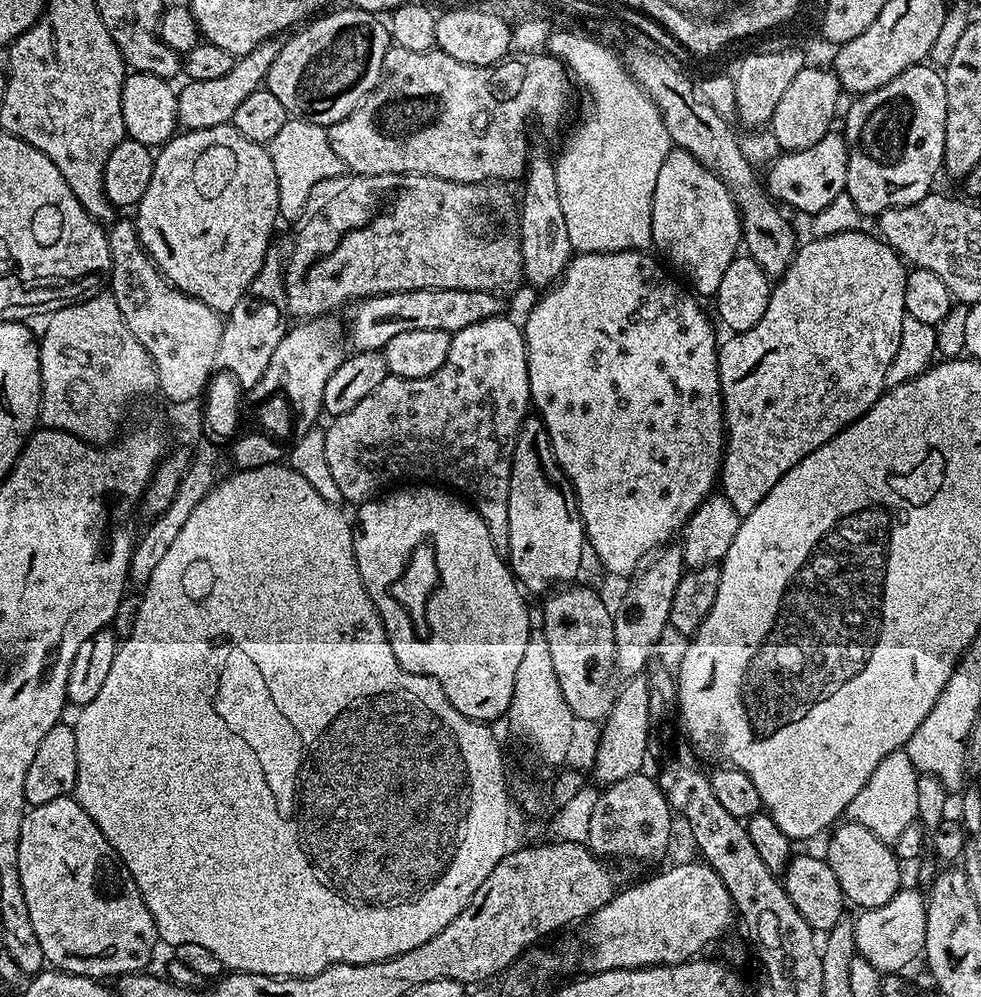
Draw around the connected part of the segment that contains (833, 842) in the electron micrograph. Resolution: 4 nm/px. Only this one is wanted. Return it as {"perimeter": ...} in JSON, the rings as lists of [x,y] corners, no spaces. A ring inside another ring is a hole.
{"perimeter":[[[844,822],[828,838],[826,859],[834,870],[838,886],[842,886],[844,899],[849,905],[857,904],[857,909],[860,910],[886,906],[886,902],[890,902],[890,898],[894,898],[894,894],[900,892],[901,861],[897,860],[895,851],[872,834],[866,826]]]}

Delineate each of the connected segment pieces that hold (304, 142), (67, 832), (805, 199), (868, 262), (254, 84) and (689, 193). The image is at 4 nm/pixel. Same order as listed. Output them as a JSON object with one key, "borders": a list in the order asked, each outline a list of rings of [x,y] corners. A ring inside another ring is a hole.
{"borders":[[[[289,118],[267,145],[267,149],[274,162],[274,174],[278,174],[278,206],[285,221],[296,220],[300,215],[303,217],[304,207],[307,206],[312,191],[323,180],[332,180],[339,172],[345,171],[342,158],[338,158],[330,146],[327,127],[309,120]]],[[[72,796],[54,798],[54,802],[46,802],[37,808],[27,809],[22,830],[20,831],[20,841],[18,842],[18,874],[22,878],[22,894],[26,894],[26,907],[30,909],[30,923],[34,926],[34,934],[38,934],[38,946],[42,946],[42,954],[45,961],[53,969],[62,972],[73,972],[76,976],[90,976],[93,978],[119,978],[131,972],[143,972],[149,967],[152,955],[156,952],[158,937],[156,934],[156,923],[138,890],[138,882],[130,874],[130,870],[125,866],[123,858],[110,846],[110,842],[98,830],[94,818],[82,810],[82,806]]],[[[829,131],[810,149],[785,151],[778,156],[768,172],[766,191],[781,205],[789,204],[800,212],[813,214],[829,206],[834,198],[846,191],[848,144],[839,131]]],[[[864,230],[834,234],[832,237],[809,239],[809,244],[801,243],[796,250],[796,256],[790,266],[772,284],[770,302],[766,306],[766,314],[762,314],[762,322],[758,326],[750,326],[750,330],[729,335],[728,341],[721,343],[718,348],[718,374],[720,375],[720,392],[724,396],[724,459],[718,473],[718,484],[722,494],[730,498],[730,506],[738,510],[743,518],[754,510],[778,486],[778,482],[802,458],[806,458],[818,446],[830,442],[847,424],[853,424],[862,414],[866,414],[878,402],[878,398],[886,391],[886,370],[890,370],[890,362],[894,362],[894,354],[898,354],[898,342],[902,342],[902,322],[905,318],[906,278],[909,269],[902,257],[883,239],[875,235],[867,236]]],[[[273,38],[264,40],[254,50],[250,50],[248,56],[241,56],[233,63],[232,69],[227,74],[222,74],[222,78],[213,78],[206,82],[188,80],[185,88],[179,89],[176,101],[178,102],[178,114],[176,115],[181,129],[193,132],[194,130],[206,130],[210,126],[222,126],[233,119],[238,106],[250,94],[265,87],[270,66],[274,66],[274,58],[282,50],[284,40]]],[[[669,152],[666,162],[662,162],[662,170],[658,170],[658,182],[654,182],[652,199],[652,244],[657,248],[655,251],[673,269],[676,267],[681,272],[679,275],[691,285],[695,295],[700,298],[715,297],[722,282],[722,274],[726,274],[726,266],[730,266],[730,262],[735,260],[741,251],[740,211],[736,209],[732,195],[718,177],[709,168],[699,164],[689,152]]]]}

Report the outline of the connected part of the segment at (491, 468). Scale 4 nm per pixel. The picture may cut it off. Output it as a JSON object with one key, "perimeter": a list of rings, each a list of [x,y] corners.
{"perimeter":[[[501,314],[494,318],[486,318],[482,322],[474,322],[474,326],[466,326],[466,330],[452,333],[450,354],[446,354],[446,362],[442,362],[442,366],[434,374],[426,378],[398,378],[389,374],[371,394],[366,394],[366,398],[358,402],[358,406],[354,406],[354,410],[346,410],[346,414],[335,417],[331,421],[332,425],[324,428],[326,466],[330,466],[330,474],[334,477],[338,490],[342,490],[347,503],[359,506],[397,482],[435,482],[437,485],[447,486],[462,494],[463,499],[476,509],[486,522],[486,530],[490,530],[494,550],[498,550],[500,556],[507,557],[510,546],[510,470],[514,458],[514,442],[518,438],[518,430],[522,426],[524,417],[529,415],[532,395],[528,377],[528,344],[524,341],[521,325],[517,321],[515,324],[514,321],[507,320],[506,317],[507,315]]]}

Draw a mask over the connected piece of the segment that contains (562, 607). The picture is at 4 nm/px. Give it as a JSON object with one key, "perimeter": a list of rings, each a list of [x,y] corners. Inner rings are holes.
{"perimeter":[[[576,586],[561,587],[547,597],[549,600],[544,604],[542,631],[550,646],[558,686],[562,686],[562,694],[572,713],[578,719],[603,722],[610,714],[614,699],[611,684],[616,667],[614,612],[594,589],[572,587]]]}

